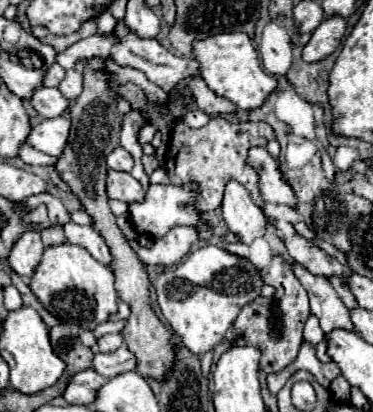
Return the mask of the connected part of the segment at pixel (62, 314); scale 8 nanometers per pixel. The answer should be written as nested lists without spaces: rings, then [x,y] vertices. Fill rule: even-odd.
[[[68,242],[44,250],[42,262],[30,280],[30,288],[50,314],[62,322],[78,324],[86,330],[94,330],[98,324],[108,322],[110,316],[118,312],[118,292],[114,288],[112,270],[94,260],[84,248]]]

